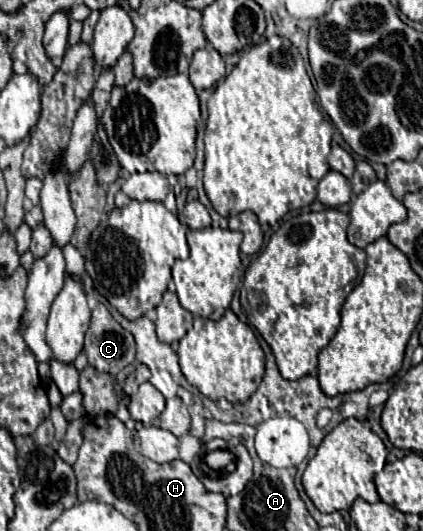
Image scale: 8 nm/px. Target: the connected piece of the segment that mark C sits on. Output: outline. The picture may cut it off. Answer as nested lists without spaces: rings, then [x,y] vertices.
[[[97,304],[91,312],[85,354],[95,370],[107,374],[117,374],[135,360],[135,340],[131,332],[121,328],[103,304]]]

